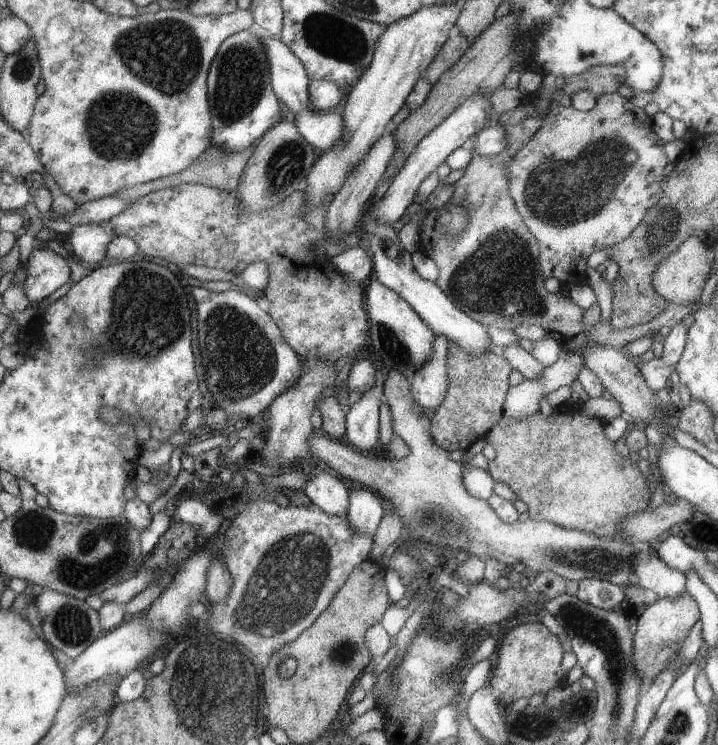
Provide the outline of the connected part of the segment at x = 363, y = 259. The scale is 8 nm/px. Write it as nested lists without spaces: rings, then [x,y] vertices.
[[[360,245],[345,248],[340,254],[329,258],[329,262],[344,277],[349,277],[356,283],[361,283],[365,276],[371,274],[372,263],[369,254]]]

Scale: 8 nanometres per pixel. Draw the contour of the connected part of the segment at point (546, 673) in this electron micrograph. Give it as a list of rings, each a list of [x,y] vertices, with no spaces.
[[[519,623],[504,630],[502,643],[497,648],[495,667],[492,668],[487,684],[498,697],[505,711],[518,698],[527,698],[537,692],[547,692],[559,684],[565,684],[567,671],[561,668],[561,656],[564,650],[558,637],[543,623]]]

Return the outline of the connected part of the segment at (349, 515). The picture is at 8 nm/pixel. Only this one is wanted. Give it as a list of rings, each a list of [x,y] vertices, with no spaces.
[[[366,488],[349,493],[345,517],[355,533],[371,537],[386,511],[380,496],[374,493]]]

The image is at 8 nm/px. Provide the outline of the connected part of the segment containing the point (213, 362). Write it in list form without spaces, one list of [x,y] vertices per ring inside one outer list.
[[[201,286],[192,287],[191,294],[197,304],[197,335],[201,366],[205,373],[205,386],[211,393],[213,406],[219,407],[228,417],[251,418],[263,413],[267,407],[290,389],[301,376],[303,368],[299,368],[296,352],[282,336],[273,318],[263,314],[263,310],[245,294],[239,292],[213,292]]]

